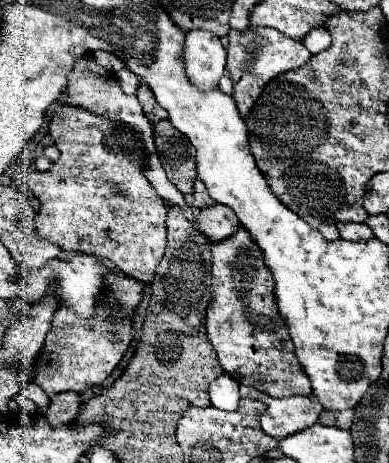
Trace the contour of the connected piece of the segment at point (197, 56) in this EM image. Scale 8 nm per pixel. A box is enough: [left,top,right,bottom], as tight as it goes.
[183,30,225,92]

